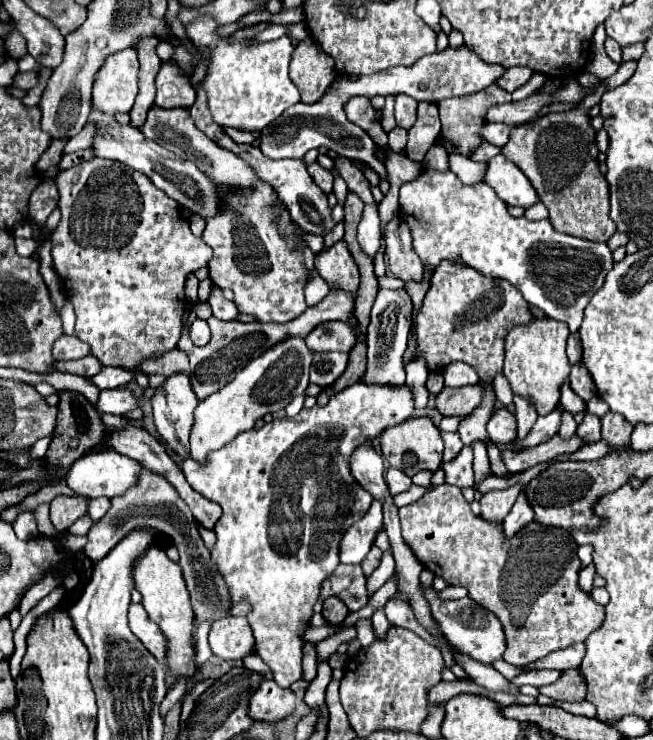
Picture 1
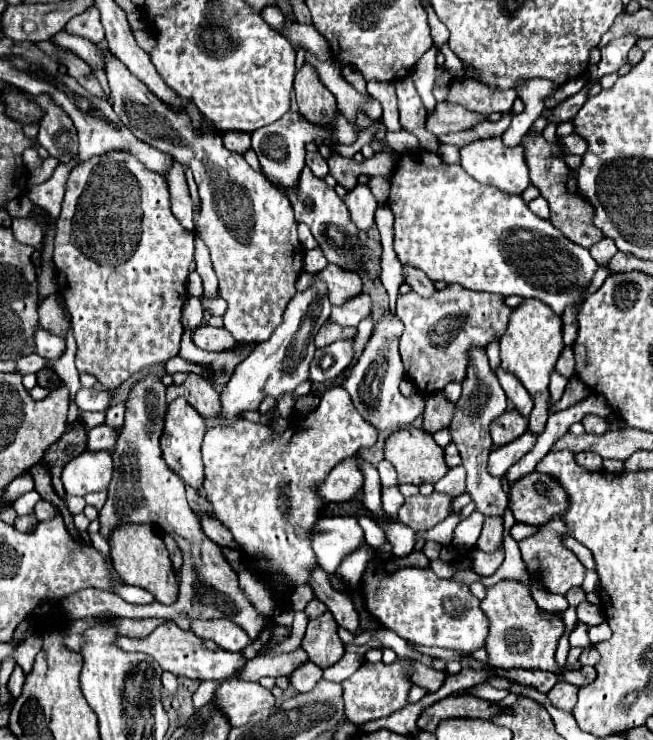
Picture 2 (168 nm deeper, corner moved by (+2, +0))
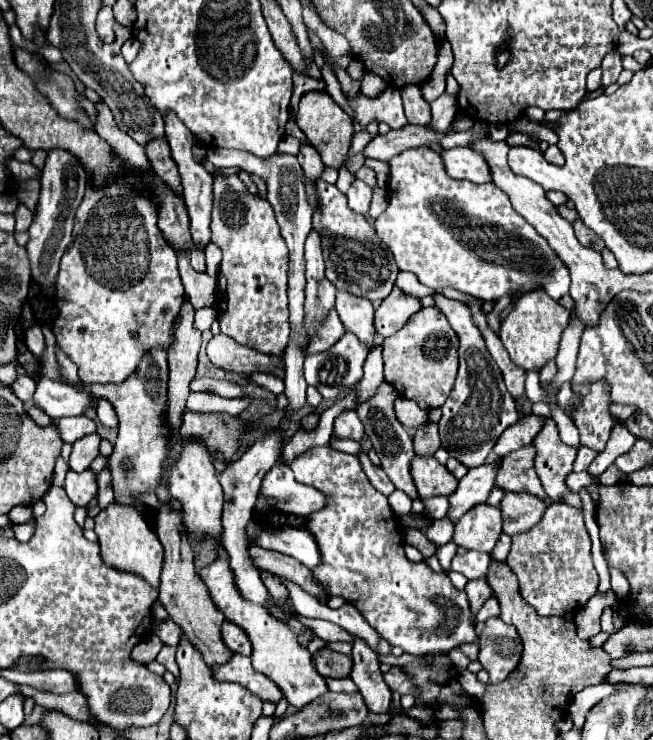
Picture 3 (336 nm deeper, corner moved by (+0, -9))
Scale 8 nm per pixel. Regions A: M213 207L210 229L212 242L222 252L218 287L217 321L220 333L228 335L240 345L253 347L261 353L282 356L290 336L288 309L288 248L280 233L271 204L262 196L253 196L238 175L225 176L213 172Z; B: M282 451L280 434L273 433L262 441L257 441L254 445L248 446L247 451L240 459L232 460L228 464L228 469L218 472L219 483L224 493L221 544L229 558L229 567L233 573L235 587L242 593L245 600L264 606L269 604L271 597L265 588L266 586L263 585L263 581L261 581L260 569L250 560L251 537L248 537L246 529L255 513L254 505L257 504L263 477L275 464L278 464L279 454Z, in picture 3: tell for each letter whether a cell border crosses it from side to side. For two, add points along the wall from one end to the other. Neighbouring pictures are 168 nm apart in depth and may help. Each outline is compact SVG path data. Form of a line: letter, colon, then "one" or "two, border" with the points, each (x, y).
A: one
B: one

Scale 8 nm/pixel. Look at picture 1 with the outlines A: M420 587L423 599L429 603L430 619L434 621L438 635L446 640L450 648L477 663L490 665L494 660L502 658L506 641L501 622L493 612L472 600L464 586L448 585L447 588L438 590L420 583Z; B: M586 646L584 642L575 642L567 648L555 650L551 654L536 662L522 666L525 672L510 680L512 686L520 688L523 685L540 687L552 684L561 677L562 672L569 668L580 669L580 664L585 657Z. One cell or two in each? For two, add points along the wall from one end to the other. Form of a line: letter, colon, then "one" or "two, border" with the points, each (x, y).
A: two, border (438, 590), (436, 593), (442, 599), (456, 599), (467, 596)
B: two, border (525, 672), (527, 670), (543, 668), (558, 669), (561, 672)

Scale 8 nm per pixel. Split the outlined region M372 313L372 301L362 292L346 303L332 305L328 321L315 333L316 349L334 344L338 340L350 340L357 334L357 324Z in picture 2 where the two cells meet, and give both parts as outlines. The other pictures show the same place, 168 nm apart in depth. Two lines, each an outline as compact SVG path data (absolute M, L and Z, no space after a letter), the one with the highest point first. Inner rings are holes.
M361 291L360 294L346 300L344 304L332 305L328 321L340 326L357 327L357 324L371 313L371 298Z
M325 321L325 324L315 333L315 347L316 349L324 348L328 344L334 344L338 340L350 340L356 334L357 327L340 326L340 324Z

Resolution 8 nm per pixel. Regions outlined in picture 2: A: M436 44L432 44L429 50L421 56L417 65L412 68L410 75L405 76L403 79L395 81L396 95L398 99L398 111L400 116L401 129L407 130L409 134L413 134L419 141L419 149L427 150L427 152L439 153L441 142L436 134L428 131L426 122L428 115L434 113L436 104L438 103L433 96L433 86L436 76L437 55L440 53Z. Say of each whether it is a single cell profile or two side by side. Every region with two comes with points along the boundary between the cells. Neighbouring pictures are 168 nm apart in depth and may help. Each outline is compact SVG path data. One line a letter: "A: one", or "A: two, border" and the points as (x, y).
A: two, border (410, 74), (418, 96), (428, 114)

